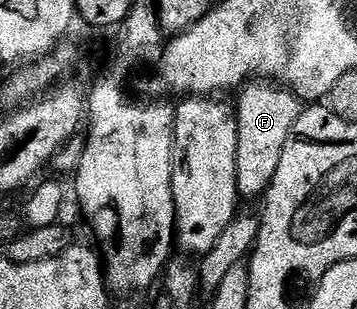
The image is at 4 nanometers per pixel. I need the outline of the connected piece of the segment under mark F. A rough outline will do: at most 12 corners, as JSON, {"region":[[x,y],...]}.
{"region":[[251,80],[238,95],[236,183],[261,198],[304,102]]}

